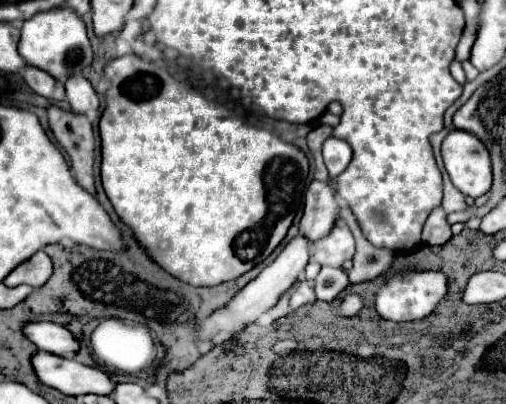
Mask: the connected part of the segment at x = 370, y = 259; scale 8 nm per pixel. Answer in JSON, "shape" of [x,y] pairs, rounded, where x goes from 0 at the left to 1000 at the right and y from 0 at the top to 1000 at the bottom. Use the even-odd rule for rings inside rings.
{"shape":[[[674,517],[674,537],[686,547],[698,587],[702,587],[702,601],[706,601],[706,621],[702,621],[702,636],[698,636],[698,666],[690,671],[690,691],[694,700],[713,700],[713,696],[733,696],[749,681],[757,681],[769,656],[777,651],[777,621],[769,616],[749,616],[749,611],[737,611],[713,577],[694,517]]]}

